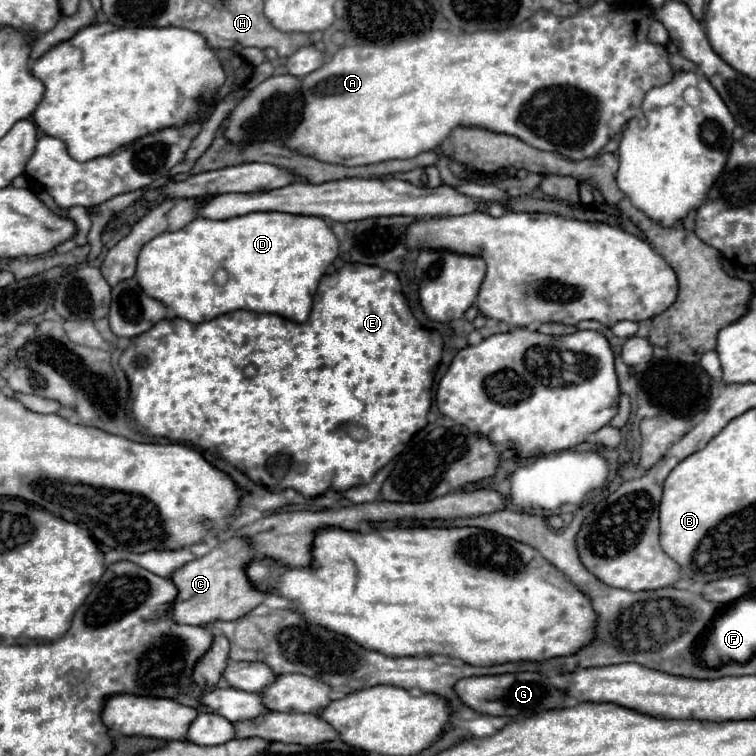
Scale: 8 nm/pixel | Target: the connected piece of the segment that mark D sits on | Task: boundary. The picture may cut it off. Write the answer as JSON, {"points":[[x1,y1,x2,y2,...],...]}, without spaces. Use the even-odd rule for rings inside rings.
{"points":[[253,212,219,222,195,218,181,230,149,240,139,252,135,278,149,298,163,302,177,318,193,324,235,310,269,312,305,322,317,284,337,254,335,234,325,220,315,216],[221,269,227,270,229,280]]}

